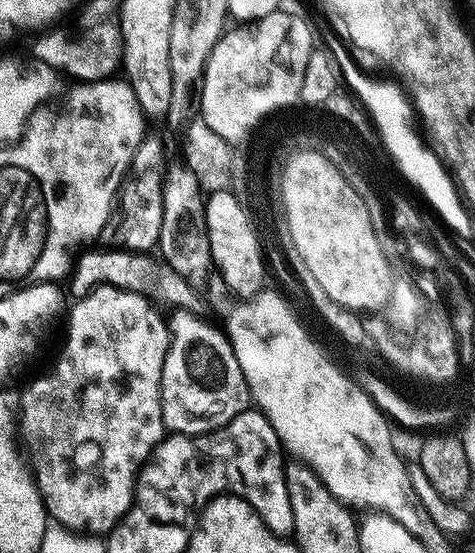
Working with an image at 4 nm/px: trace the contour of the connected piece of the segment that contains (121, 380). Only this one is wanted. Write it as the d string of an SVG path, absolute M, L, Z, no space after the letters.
M99 285L97 288L92 289L87 296L80 298L76 302L77 306L70 308L67 313L67 321L69 317L69 334L65 337L65 346L61 349L61 358L57 361L57 366L53 369L53 374L50 377L37 377L29 386L25 389L25 394L22 392L19 397L19 405L23 410L23 421L29 424L29 429L37 437L42 437L46 441L45 445L45 462L41 465L41 470L36 470L35 480L37 483L38 489L41 490L41 496L45 499L45 506L49 508L50 514L54 517L54 520L60 522L60 524L65 525L66 528L84 531L86 534L92 535L105 535L108 534L110 529L113 529L117 526L117 522L120 521L121 517L125 514L126 510L129 509L130 505L133 503L133 490L135 488L135 482L137 480L137 475L141 471L141 466L145 464L148 460L150 453L153 452L154 446L161 441L161 438L166 436L167 430L165 424L161 421L161 376L163 375L163 363L165 362L165 356L169 350L169 327L166 321L166 318L163 316L160 317L158 310L150 303L148 298L141 297L137 293L132 293L126 289L120 289L114 285Z

